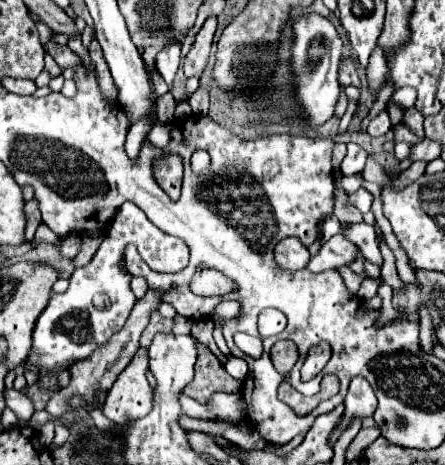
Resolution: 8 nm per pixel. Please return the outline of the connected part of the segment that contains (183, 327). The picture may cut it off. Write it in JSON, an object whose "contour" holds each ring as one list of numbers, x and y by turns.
{"contour":[[181,315,175,316,175,326,173,326,173,334,190,334,193,320,189,320]]}

